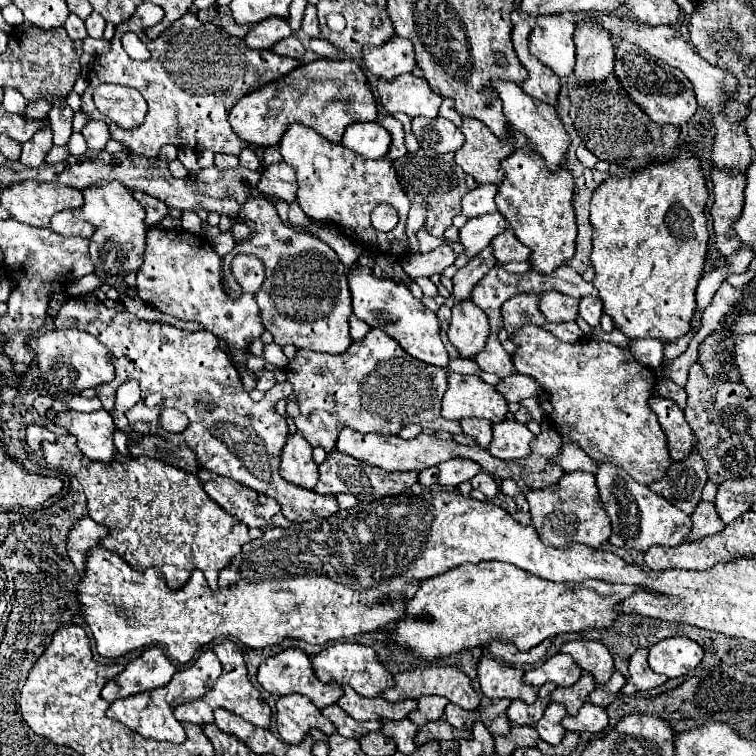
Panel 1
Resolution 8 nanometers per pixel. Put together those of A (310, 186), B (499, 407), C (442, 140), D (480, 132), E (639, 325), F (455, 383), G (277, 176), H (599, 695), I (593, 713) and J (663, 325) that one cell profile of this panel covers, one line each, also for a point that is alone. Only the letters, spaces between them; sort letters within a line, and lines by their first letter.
A
B F
C
D
E J
G
H
I

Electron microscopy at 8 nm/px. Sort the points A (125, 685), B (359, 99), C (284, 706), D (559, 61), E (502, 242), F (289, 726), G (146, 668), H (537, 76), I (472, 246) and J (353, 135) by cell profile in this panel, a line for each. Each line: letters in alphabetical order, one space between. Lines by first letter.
A G
B
C F
D
E
H
I
J

